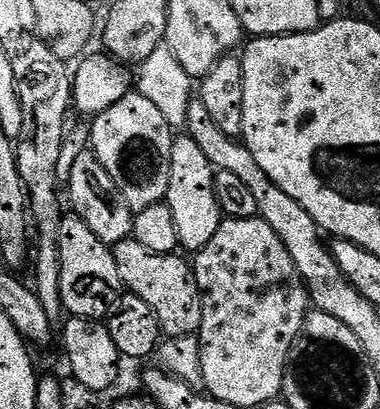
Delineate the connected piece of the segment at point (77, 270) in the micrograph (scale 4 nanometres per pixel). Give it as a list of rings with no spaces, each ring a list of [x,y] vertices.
[[[63,214],[58,234],[58,252],[60,253],[60,293],[63,308],[71,316],[79,319],[105,320],[110,310],[116,305],[124,288],[120,269],[116,269],[114,252],[79,215]]]

